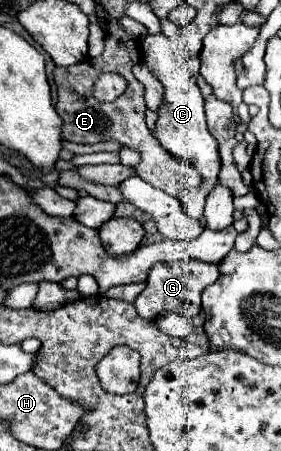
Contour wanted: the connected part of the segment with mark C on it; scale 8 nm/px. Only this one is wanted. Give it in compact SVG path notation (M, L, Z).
M159 34L159 36L145 36L143 40L143 52L145 52L145 62L149 66L149 70L153 72L153 76L163 84L165 92L163 92L163 100L159 104L159 120L153 128L153 136L159 140L159 144L173 156L179 158L183 162L189 162L191 166L195 166L195 170L199 170L201 178L203 178L203 186L195 188L195 192L185 192L183 196L179 196L179 202L183 206L183 210L199 220L203 216L203 206L205 206L205 198L209 196L209 192L219 184L219 146L215 142L215 138L209 134L207 124L205 124L205 110L203 110L203 96L199 92L197 80L193 74L189 72L181 72L175 64L173 64L173 52L171 52L171 42L167 40L167 36Z

